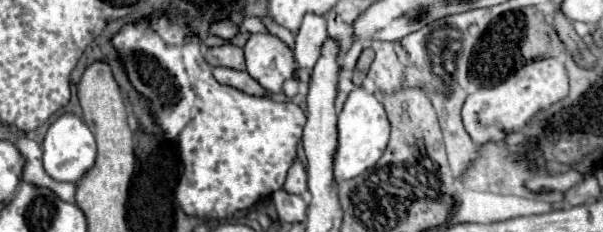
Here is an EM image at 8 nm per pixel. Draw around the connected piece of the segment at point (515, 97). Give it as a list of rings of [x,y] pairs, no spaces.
[[[555,57],[539,59],[521,67],[505,83],[489,89],[479,89],[473,95],[469,95],[463,105],[463,125],[477,145],[489,141],[501,141],[505,131],[519,131],[537,111],[563,99],[567,91],[569,85],[567,85],[565,65]]]

